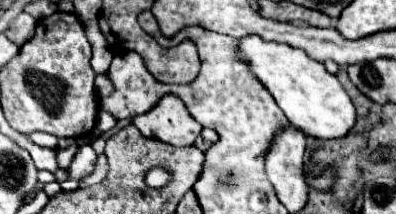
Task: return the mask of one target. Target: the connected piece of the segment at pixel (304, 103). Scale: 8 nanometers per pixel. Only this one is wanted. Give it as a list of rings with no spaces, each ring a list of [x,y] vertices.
[[[248,34],[238,40],[238,54],[248,70],[274,96],[292,126],[302,128],[314,138],[342,138],[354,126],[356,110],[346,90],[324,64],[314,62],[304,50]]]

